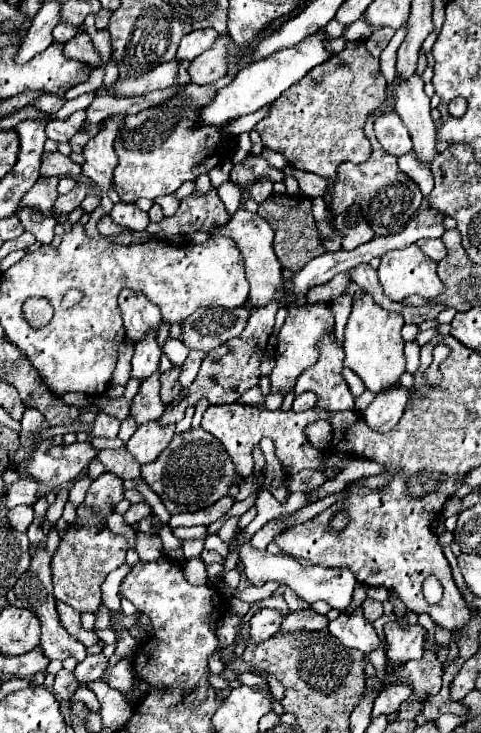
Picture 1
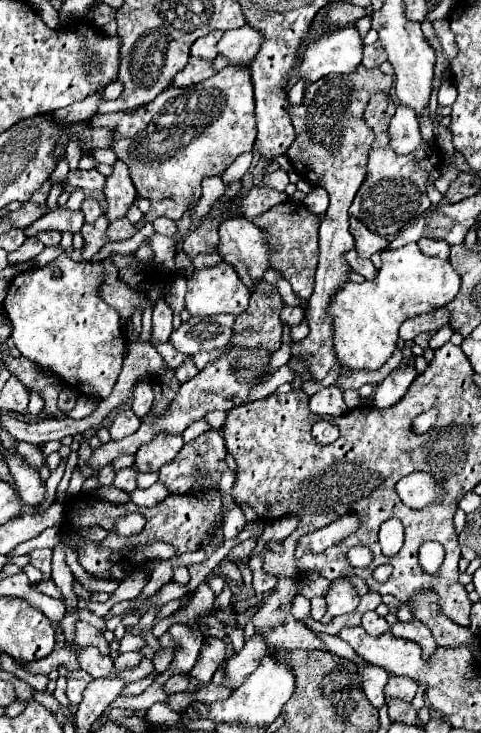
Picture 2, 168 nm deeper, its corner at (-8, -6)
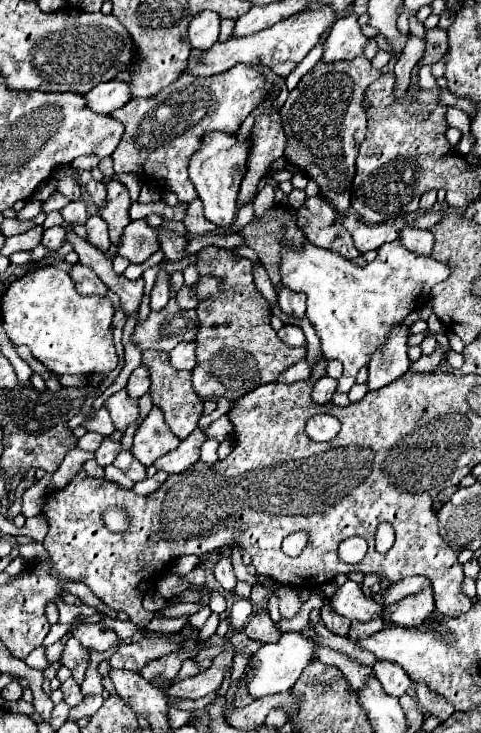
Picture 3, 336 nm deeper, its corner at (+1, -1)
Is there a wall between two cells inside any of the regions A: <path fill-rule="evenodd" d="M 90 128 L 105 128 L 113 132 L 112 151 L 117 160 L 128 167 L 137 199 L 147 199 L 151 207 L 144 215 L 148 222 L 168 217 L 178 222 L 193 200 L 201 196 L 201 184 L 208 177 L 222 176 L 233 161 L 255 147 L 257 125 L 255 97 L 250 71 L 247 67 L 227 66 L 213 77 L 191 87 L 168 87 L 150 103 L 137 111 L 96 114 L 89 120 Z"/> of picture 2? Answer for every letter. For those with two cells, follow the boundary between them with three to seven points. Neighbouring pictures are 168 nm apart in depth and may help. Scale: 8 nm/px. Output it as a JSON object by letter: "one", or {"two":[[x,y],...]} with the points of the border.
{"A":"one"}

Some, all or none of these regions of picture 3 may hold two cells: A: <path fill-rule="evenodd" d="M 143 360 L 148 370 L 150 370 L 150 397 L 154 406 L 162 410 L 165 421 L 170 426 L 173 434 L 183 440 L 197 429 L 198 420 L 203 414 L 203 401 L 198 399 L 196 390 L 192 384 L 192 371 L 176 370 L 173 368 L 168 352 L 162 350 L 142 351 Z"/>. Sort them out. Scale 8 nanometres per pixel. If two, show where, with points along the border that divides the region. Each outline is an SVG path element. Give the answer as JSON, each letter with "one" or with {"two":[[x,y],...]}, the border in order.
{"A":"one"}

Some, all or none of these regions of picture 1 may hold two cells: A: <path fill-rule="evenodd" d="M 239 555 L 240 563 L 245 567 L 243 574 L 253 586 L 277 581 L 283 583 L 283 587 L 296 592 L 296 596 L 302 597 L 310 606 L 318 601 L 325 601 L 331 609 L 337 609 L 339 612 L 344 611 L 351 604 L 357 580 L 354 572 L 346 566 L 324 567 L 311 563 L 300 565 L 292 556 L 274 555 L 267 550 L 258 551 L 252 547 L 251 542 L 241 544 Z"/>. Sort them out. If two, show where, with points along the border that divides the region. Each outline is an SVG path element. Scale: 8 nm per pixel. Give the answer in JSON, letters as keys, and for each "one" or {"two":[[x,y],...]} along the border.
{"A":"one"}

